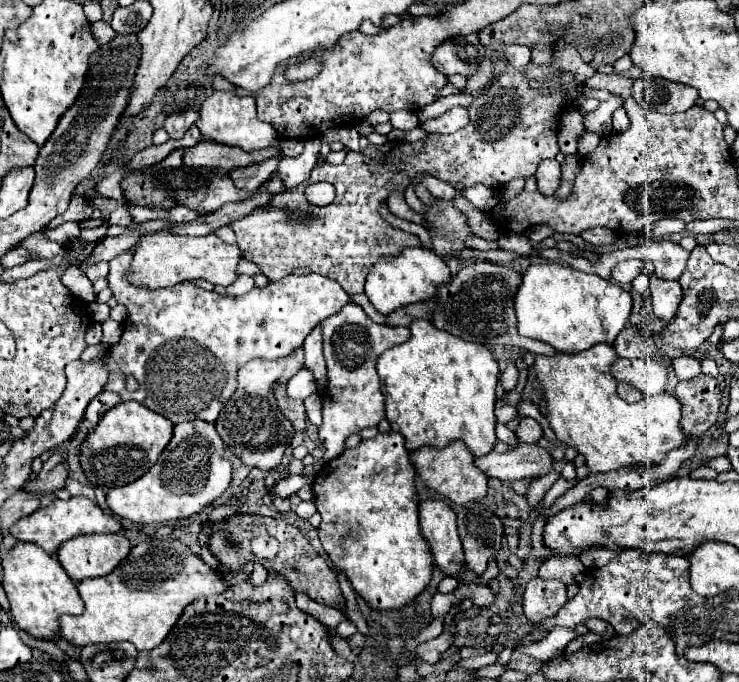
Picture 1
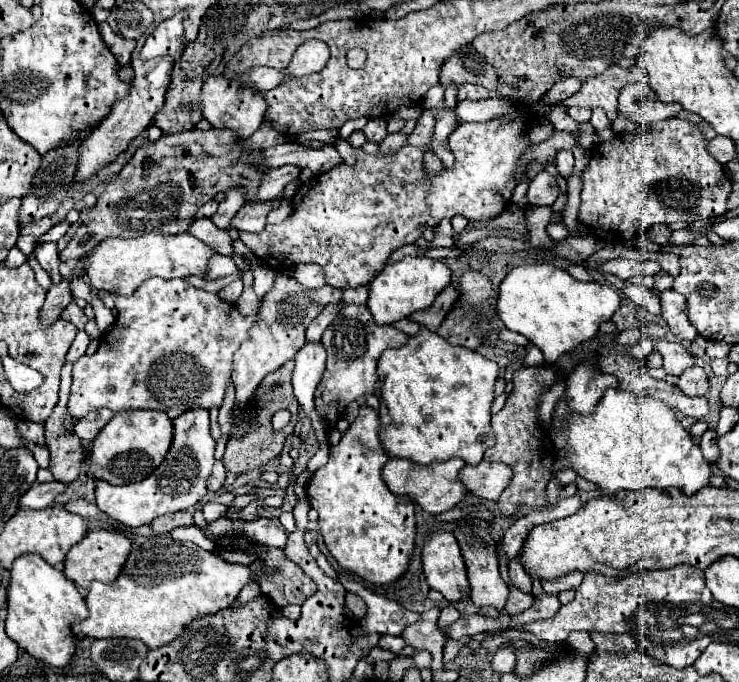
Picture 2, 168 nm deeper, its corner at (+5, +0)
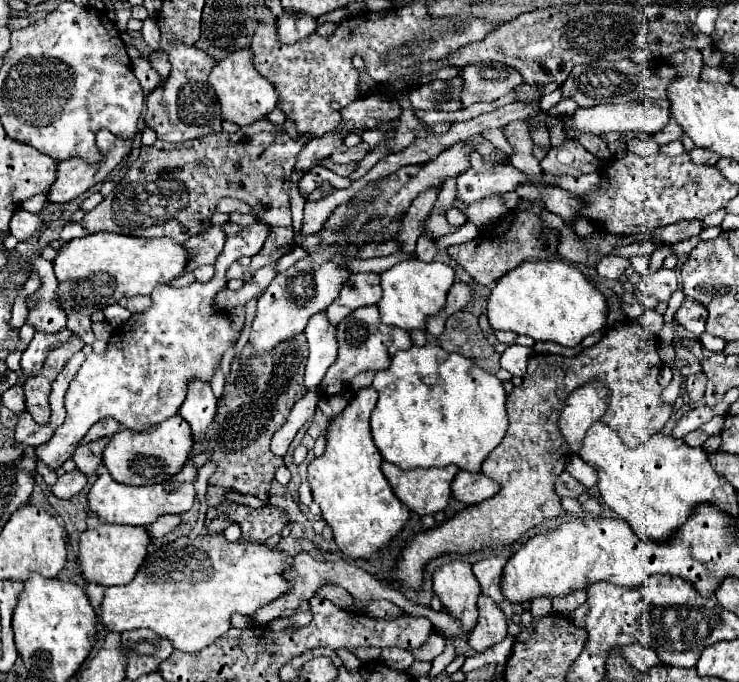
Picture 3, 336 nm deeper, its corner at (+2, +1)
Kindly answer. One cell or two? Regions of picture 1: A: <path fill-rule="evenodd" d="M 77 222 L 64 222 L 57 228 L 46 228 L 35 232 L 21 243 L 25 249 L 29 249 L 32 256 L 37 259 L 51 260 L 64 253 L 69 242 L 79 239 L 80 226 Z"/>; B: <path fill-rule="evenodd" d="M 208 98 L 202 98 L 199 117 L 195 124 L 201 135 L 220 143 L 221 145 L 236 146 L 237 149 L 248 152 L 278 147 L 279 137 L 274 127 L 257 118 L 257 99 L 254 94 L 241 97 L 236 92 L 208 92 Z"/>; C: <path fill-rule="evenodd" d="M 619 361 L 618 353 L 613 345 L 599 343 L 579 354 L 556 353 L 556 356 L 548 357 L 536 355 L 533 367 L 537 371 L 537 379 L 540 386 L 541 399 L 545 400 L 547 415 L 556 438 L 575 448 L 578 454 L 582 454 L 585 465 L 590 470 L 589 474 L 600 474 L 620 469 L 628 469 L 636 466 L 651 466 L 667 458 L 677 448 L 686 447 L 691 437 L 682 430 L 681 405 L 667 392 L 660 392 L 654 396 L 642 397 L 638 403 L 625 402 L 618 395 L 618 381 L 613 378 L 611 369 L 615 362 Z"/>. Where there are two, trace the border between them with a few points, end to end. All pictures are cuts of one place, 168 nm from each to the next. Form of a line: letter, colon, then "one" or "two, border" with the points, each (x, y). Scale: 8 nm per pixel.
A: two, border (44, 230), (44, 235), (47, 239), (57, 240), (66, 245)
B: one
C: one

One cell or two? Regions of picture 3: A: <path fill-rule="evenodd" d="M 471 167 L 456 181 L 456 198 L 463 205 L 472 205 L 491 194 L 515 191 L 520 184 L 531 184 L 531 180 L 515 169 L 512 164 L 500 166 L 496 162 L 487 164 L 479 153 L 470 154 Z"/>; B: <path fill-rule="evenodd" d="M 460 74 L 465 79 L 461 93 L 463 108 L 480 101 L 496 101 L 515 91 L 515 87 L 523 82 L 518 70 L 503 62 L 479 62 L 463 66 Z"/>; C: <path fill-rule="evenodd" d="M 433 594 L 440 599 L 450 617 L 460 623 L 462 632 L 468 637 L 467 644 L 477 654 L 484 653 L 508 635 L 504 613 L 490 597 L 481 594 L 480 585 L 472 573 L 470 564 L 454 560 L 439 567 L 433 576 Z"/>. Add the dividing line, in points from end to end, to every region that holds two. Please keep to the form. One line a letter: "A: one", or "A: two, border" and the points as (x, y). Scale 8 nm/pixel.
A: one
B: one
C: two, border (480, 593), (476, 604), (478, 612), (477, 622), (468, 636)

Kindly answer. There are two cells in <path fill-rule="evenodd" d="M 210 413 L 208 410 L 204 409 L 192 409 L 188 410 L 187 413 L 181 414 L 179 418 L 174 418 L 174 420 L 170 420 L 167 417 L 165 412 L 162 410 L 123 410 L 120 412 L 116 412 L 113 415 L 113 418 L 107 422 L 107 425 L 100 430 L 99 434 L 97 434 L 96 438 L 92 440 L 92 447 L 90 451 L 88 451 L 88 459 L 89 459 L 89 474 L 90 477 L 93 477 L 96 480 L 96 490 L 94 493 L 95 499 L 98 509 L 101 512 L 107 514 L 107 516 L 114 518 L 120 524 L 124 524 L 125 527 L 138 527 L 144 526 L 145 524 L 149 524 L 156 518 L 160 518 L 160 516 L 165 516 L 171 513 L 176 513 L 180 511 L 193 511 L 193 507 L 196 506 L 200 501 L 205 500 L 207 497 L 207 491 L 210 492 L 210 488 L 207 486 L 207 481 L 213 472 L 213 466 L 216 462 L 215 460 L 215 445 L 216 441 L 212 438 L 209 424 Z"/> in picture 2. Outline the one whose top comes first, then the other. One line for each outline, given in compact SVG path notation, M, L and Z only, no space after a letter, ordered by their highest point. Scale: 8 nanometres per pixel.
M123 410L116 412L107 425L100 430L92 440L92 447L88 451L89 474L94 480L103 480L109 484L131 484L147 478L164 460L173 438L174 428L172 420L162 410Z
M192 409L172 421L174 434L164 460L156 470L141 481L114 485L96 481L94 493L98 509L125 527L149 524L160 516L180 511L193 511L193 507L205 500L207 481L213 472L216 441L212 438L209 424L210 413L204 409Z

